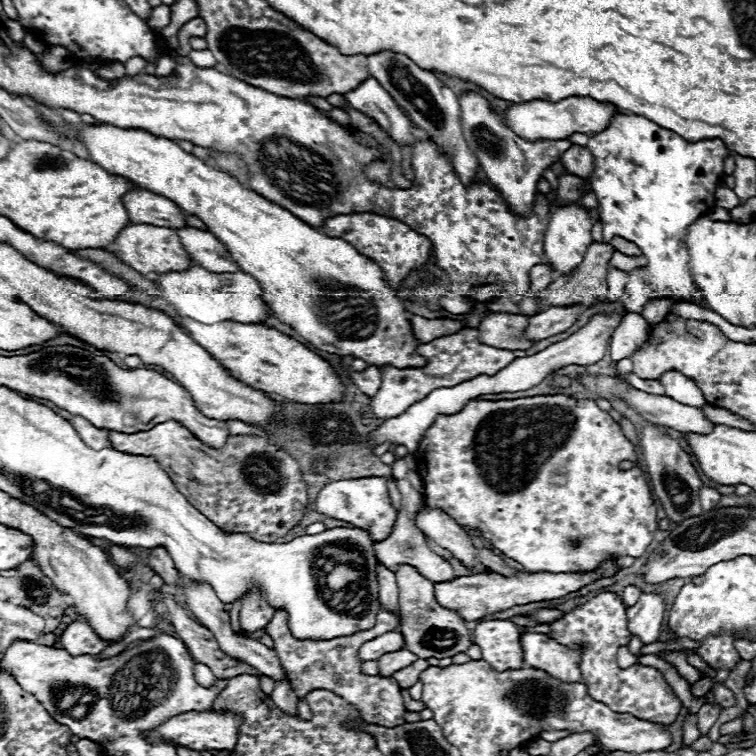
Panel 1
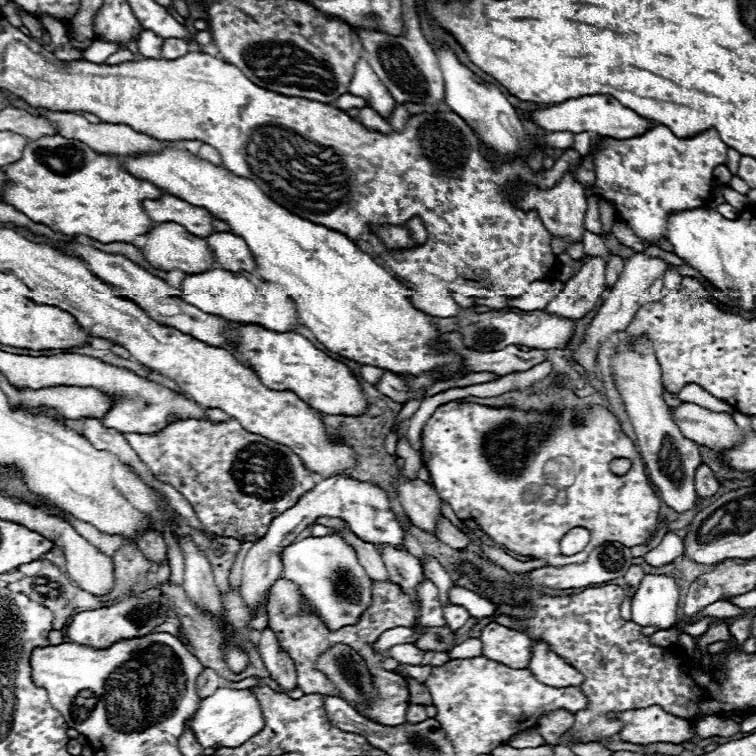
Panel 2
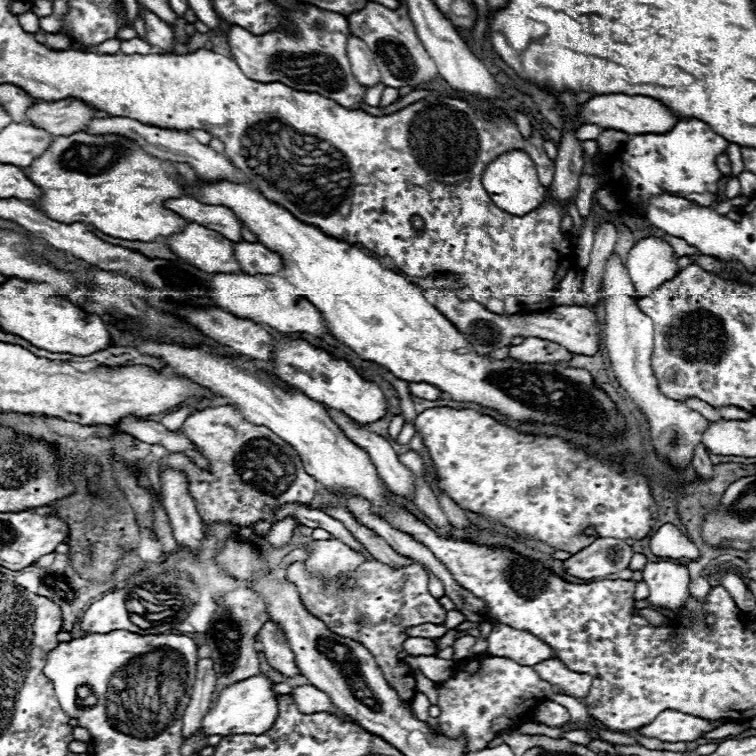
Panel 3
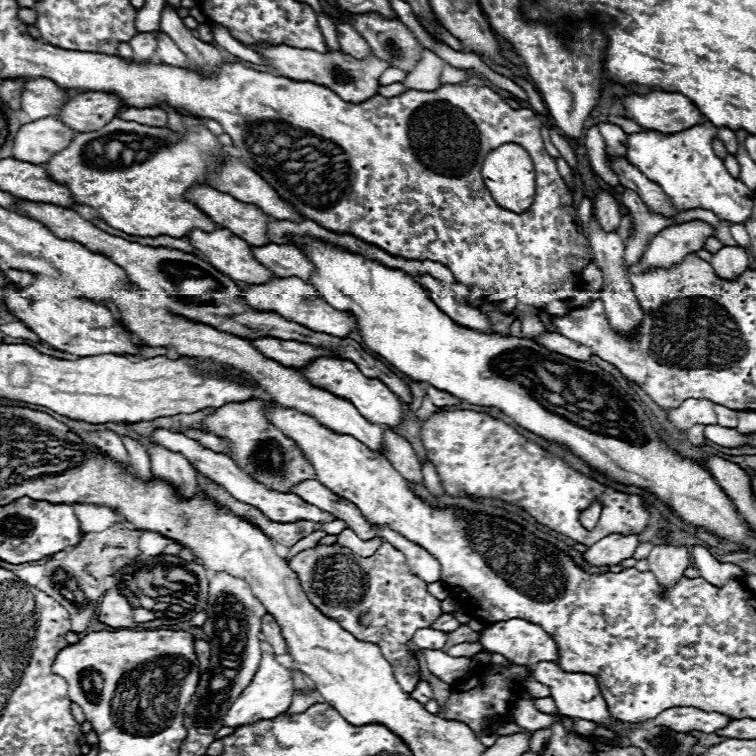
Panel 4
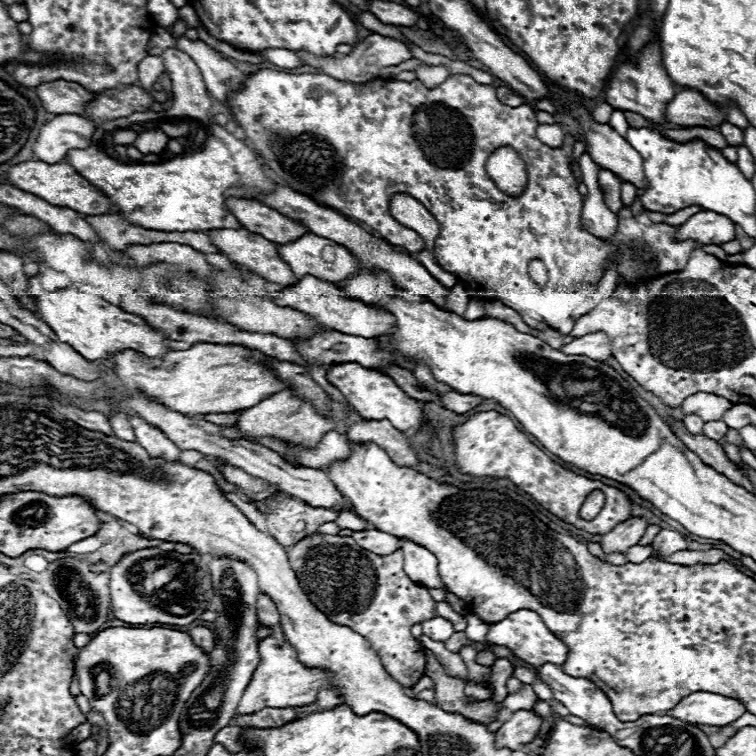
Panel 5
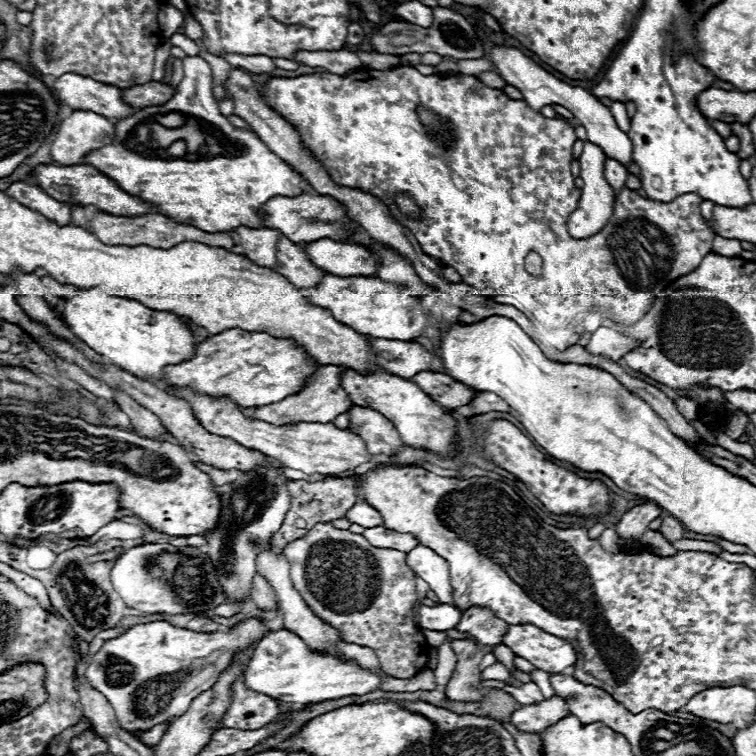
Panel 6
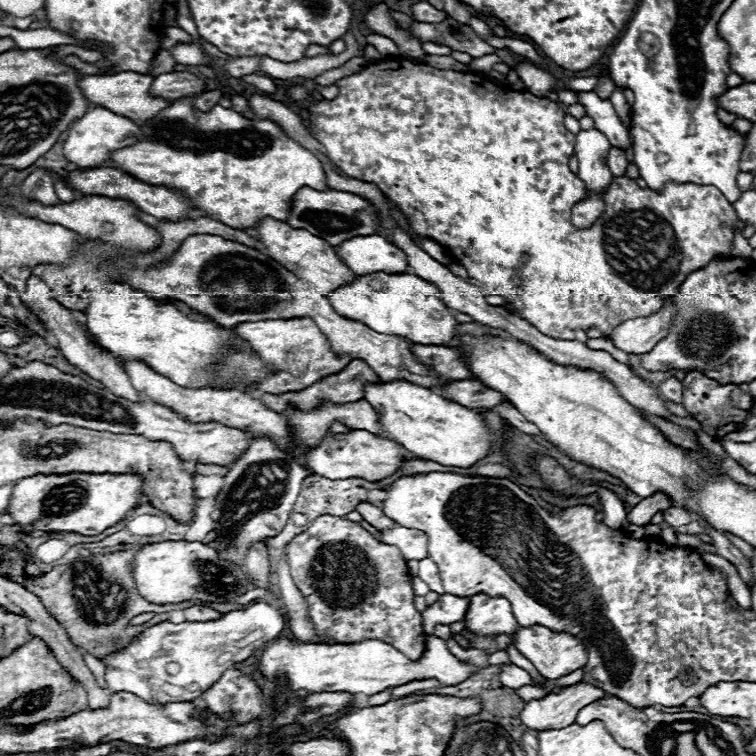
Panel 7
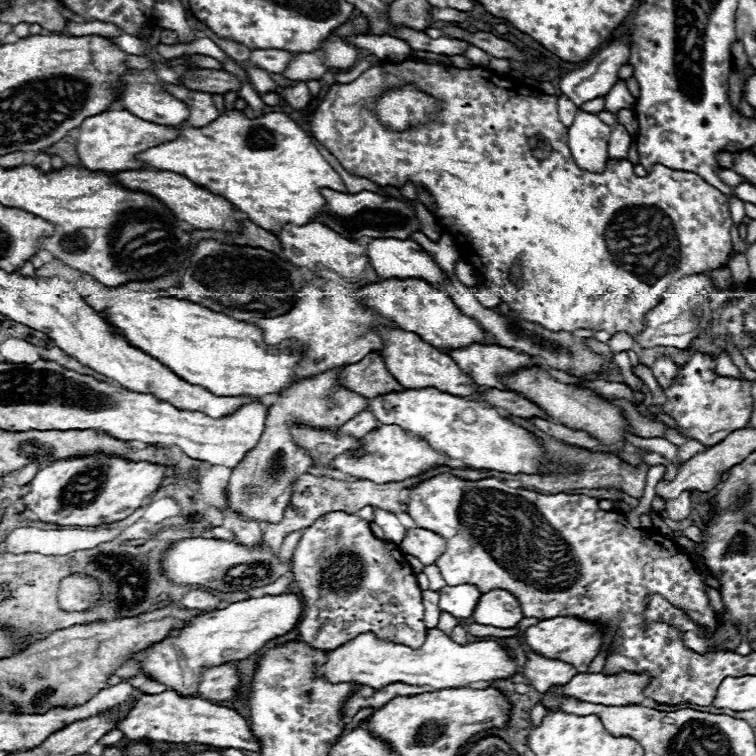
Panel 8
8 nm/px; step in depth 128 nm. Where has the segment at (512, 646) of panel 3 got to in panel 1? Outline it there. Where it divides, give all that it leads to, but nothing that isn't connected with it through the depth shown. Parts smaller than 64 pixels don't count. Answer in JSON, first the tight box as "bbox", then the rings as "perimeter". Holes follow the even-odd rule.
{"bbox":[474,620,524,670],"perimeter":[[[510,620],[480,622],[474,628],[474,644],[480,646],[482,660],[486,660],[496,670],[524,666],[520,630]]]}

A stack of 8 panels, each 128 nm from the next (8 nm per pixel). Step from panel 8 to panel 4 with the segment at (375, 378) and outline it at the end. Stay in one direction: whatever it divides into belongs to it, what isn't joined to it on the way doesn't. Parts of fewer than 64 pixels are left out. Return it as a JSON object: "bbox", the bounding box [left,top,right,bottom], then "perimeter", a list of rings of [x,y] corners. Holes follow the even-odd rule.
{"bbox":[202,400,316,492],"perimeter":[[[246,400],[246,402],[232,402],[226,406],[220,406],[210,416],[204,418],[202,430],[228,440],[230,450],[226,452],[226,456],[232,458],[232,462],[240,470],[244,470],[248,476],[256,478],[256,482],[268,486],[270,490],[290,492],[292,486],[296,486],[296,482],[316,478],[314,468],[304,458],[298,444],[288,436],[284,436],[278,428],[274,428],[264,418],[262,400]]]}

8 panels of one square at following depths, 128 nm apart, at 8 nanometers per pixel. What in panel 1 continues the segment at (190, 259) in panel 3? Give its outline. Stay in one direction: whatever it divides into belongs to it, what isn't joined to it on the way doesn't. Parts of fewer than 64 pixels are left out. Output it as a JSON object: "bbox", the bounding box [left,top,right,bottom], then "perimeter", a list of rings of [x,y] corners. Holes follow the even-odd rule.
{"bbox":[104,224,194,274],"perimeter":[[[130,224],[124,230],[120,230],[120,234],[116,236],[116,240],[112,244],[108,244],[104,248],[106,252],[112,252],[116,258],[120,258],[124,264],[128,264],[130,268],[134,268],[140,274],[162,274],[162,272],[170,272],[170,270],[186,270],[190,266],[194,266],[194,262],[188,258],[188,254],[184,252],[176,230],[172,228],[158,228],[158,226],[150,226],[150,224]]]}

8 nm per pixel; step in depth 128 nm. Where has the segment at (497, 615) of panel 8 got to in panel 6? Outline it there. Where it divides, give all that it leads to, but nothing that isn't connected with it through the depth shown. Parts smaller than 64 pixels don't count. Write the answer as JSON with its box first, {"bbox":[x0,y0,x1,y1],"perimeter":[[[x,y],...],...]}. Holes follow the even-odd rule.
{"bbox":[456,608,506,646],"perimeter":[[[482,608],[464,610],[456,630],[472,634],[484,646],[496,646],[502,642],[502,634],[506,632],[506,622],[500,620],[494,612]]]}

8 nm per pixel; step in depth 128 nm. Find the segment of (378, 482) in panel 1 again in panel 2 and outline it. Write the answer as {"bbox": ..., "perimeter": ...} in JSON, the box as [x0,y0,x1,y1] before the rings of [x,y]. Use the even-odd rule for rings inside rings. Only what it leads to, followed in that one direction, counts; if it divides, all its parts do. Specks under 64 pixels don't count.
{"bbox":[240,476,404,614],"perimeter":[[[332,476],[326,480],[320,480],[296,506],[286,510],[282,516],[278,516],[264,538],[254,542],[254,546],[248,550],[244,558],[244,570],[242,570],[242,588],[240,594],[248,606],[248,610],[254,614],[260,608],[260,600],[266,596],[266,592],[274,586],[274,582],[280,578],[280,554],[282,550],[296,540],[296,536],[310,524],[314,524],[316,518],[330,516],[330,518],[342,518],[352,528],[352,532],[370,544],[402,544],[404,530],[400,528],[396,514],[390,508],[388,494],[376,484],[370,482],[358,482],[354,478],[342,478]]]}

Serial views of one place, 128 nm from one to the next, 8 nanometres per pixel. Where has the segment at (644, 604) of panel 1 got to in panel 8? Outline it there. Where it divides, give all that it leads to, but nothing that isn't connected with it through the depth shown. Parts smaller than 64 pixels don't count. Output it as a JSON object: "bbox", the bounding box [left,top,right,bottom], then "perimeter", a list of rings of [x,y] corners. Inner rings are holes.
{"bbox":[666,490,692,520],"perimeter":[[[684,490],[676,500],[668,500],[666,502],[666,516],[670,520],[684,520],[690,516],[690,510],[692,510],[692,504],[690,504],[690,492]]]}

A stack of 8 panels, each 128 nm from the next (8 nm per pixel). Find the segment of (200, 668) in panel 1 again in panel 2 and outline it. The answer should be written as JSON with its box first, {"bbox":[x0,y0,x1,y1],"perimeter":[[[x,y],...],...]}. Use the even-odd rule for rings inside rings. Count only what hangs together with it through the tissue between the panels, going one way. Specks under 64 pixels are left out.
{"bbox":[196,668,220,698],"perimeter":[[[204,668],[204,672],[196,680],[196,688],[202,698],[208,698],[208,694],[214,694],[220,688],[220,676],[214,670]]]}

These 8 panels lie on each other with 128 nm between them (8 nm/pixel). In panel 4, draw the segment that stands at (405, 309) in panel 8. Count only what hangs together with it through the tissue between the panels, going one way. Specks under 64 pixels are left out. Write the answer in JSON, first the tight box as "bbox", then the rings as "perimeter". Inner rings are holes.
{"bbox":[240,276,356,338],"perimeter":[[[294,276],[292,278],[272,278],[270,282],[258,284],[258,286],[242,284],[240,286],[240,296],[254,310],[280,314],[284,320],[296,322],[300,326],[308,326],[310,330],[316,330],[316,332],[322,332],[322,334],[332,334],[332,336],[338,336],[338,338],[346,338],[350,332],[356,330],[356,322],[350,314],[338,312],[332,306],[328,306],[324,302],[324,298],[314,288],[310,288],[300,278],[294,278]]]}

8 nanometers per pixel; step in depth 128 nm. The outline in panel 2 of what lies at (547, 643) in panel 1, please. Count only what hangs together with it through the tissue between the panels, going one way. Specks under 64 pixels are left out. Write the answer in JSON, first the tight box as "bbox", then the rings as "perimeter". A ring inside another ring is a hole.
{"bbox":[528,642,584,686],"perimeter":[[[534,642],[532,644],[532,658],[528,662],[528,668],[532,674],[550,686],[580,686],[584,676],[574,670],[570,664],[566,664],[546,642]]]}

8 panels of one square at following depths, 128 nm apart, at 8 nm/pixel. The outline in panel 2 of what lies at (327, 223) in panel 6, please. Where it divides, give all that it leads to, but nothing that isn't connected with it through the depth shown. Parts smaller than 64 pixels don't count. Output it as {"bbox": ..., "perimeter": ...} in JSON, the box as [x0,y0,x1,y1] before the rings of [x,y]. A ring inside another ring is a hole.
{"bbox":[142,194,214,238],"perimeter":[[[162,194],[156,200],[144,200],[142,202],[144,212],[152,222],[162,224],[162,222],[176,222],[184,226],[190,234],[196,234],[198,238],[210,236],[214,230],[210,228],[210,222],[214,220],[204,208],[196,208],[176,196]]]}

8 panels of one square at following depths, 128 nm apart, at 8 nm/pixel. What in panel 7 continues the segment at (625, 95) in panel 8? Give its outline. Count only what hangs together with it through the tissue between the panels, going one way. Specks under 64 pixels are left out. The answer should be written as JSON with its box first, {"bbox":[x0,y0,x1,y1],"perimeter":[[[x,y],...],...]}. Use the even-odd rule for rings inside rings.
{"bbox":[576,92,630,150],"perimeter":[[[576,92],[576,96],[578,104],[584,106],[586,116],[594,120],[594,128],[608,138],[610,146],[620,146],[620,150],[626,150],[630,146],[628,128],[620,124],[612,102],[596,96],[594,92]]]}

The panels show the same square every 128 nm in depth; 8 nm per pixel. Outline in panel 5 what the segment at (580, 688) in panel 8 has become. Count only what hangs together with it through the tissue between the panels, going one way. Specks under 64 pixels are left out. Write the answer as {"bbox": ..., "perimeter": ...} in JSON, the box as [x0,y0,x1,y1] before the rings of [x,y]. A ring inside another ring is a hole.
{"bbox":[496,710,540,752],"perimeter":[[[518,710],[512,718],[496,732],[496,746],[508,748],[512,752],[520,750],[524,744],[532,742],[540,730],[540,716],[530,710]]]}

